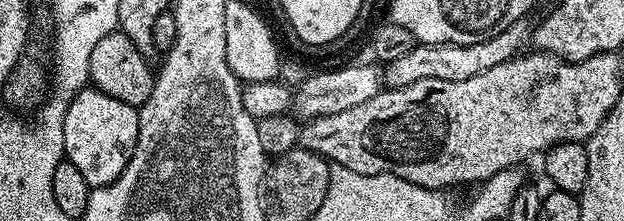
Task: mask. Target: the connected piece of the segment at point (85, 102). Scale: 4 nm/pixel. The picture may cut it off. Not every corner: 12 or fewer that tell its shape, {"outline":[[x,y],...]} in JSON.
{"outline":[[84,86],[63,154],[92,188],[125,170],[139,109]]}

